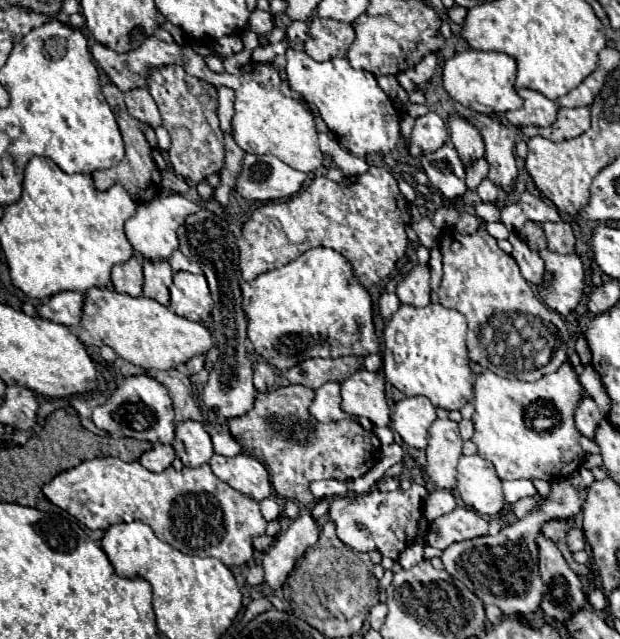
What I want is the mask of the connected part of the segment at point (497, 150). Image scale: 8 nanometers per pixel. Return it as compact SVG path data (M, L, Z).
M471 114L467 116L467 120L471 124L477 124L477 128L483 134L485 160L489 162L489 178L497 186L503 186L509 192L511 182L517 178L517 166L513 154L517 130L483 114Z

